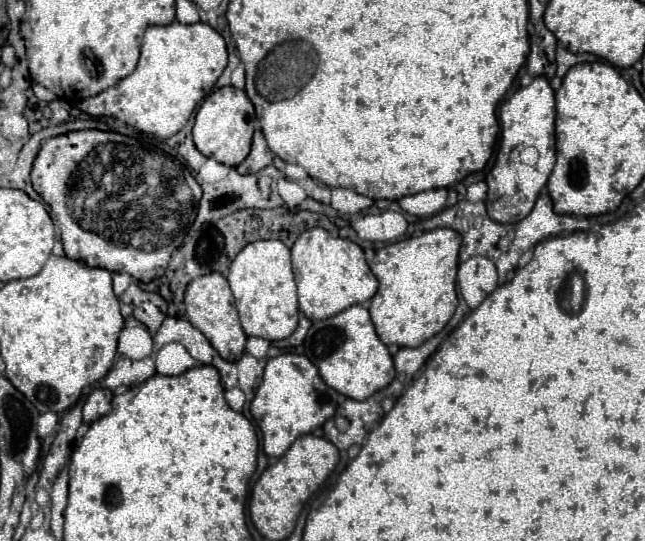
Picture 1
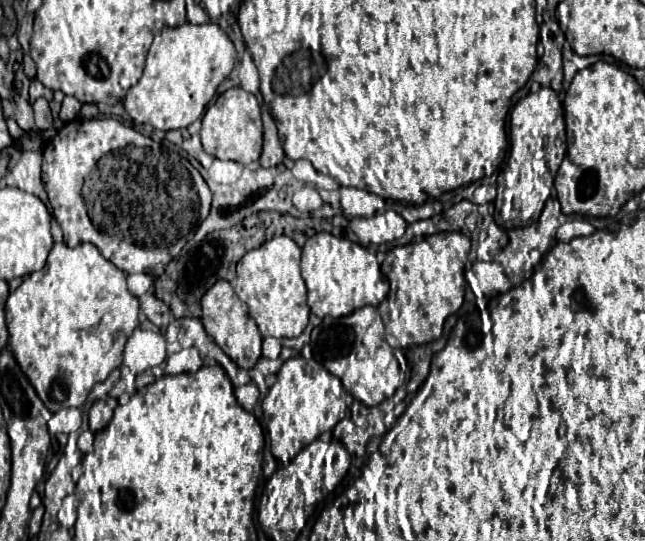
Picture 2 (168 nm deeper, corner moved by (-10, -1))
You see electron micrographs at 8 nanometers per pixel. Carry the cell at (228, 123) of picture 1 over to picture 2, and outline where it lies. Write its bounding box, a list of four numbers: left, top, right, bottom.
[201,87,263,165]

